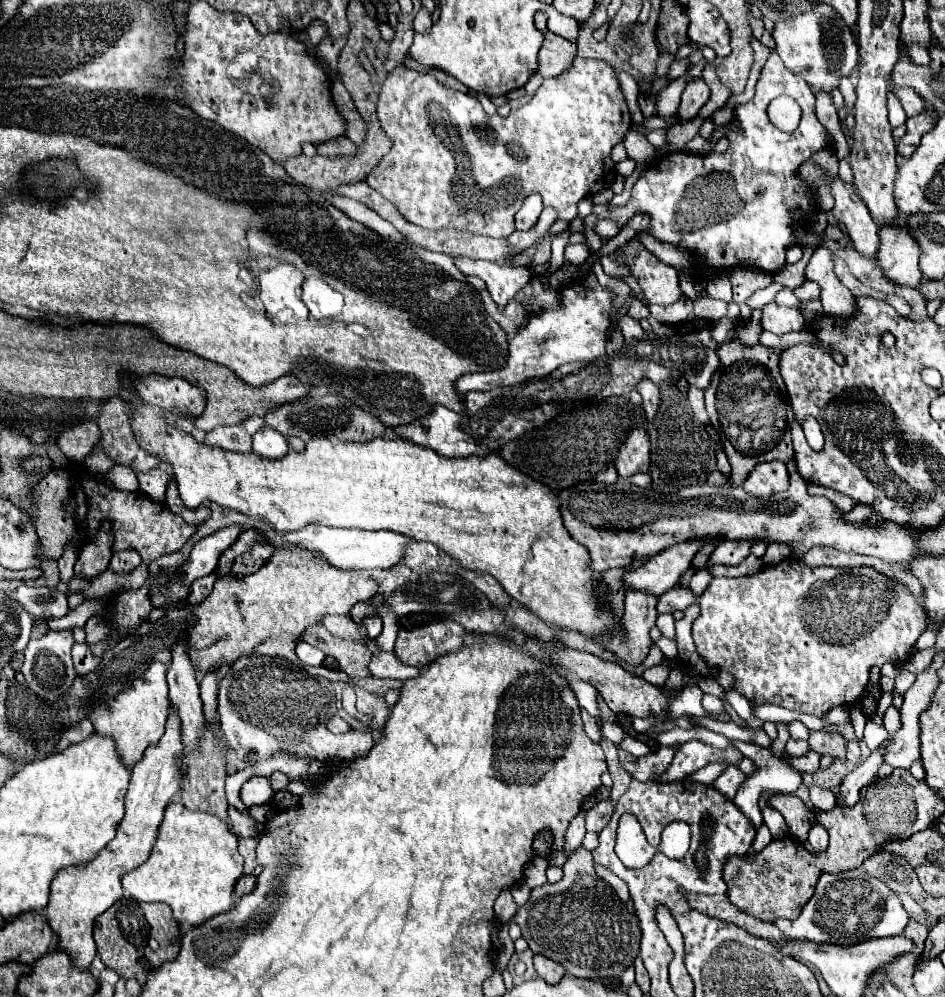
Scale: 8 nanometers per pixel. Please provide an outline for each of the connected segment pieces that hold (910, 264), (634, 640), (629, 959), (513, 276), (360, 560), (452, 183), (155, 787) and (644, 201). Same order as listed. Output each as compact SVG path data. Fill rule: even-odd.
M906 224L900 228L880 228L880 246L876 250L876 266L884 270L886 280L916 288L922 272L918 268L918 246L906 232Z
M628 588L626 592L626 606L622 616L622 626L626 630L624 640L608 640L606 648L614 652L618 658L634 664L636 660L644 660L650 650L650 628L656 622L656 604L658 596L642 590Z
M582 846L564 864L562 880L532 888L530 900L516 910L510 922L522 928L522 938L532 952L560 962L576 978L620 978L640 952L642 932L636 912L628 916L628 906L614 894L610 884L600 880L598 874L594 876L592 854Z
M456 258L456 266L462 274L478 276L486 282L486 288L492 300L498 304L500 310L530 282L532 276L538 276L540 270L536 264L514 268L510 264L494 264L486 260L470 260L470 258Z
M310 524L298 532L288 532L286 540L294 546L306 546L310 550L318 550L330 560L330 564L336 564L340 568L354 568L354 570L374 570L374 568L392 568L398 562L404 560L404 550L412 542L412 538L398 534L398 532L388 532L388 530L342 530L342 528L328 528L320 524Z
M576 58L558 78L546 78L532 100L506 118L488 116L472 94L446 88L432 76L398 64L380 88L376 116L392 148L366 178L366 184L420 228L454 228L494 238L506 238L514 232L514 214L530 192L542 194L544 206L558 208L558 218L574 220L582 198L590 198L614 182L610 150L630 130L630 110L616 74L608 62L594 58Z
M170 706L164 736L158 740L158 744L150 744L144 750L142 760L136 762L132 768L132 778L126 792L126 816L118 824L116 838L106 848L102 848L98 856L88 864L62 868L58 876L52 880L46 916L52 930L60 936L58 946L70 952L70 956L74 956L74 964L78 964L78 968L88 968L94 958L94 918L106 912L110 904L114 904L114 900L122 898L122 874L140 866L150 856L150 850L156 842L158 826L164 818L164 808L180 792L182 774L178 768L178 760L182 758L184 744L180 716L176 714L174 706Z
M776 52L770 54L768 62L764 64L764 68L762 68L762 72L760 72L760 78L758 78L758 82L756 82L756 94L754 94L754 98L752 98L750 102L746 102L746 104L736 106L736 110L734 110L734 118L732 118L730 124L732 124L732 128L730 128L728 134L726 134L726 138L730 140L730 148L728 148L726 152L722 152L722 154L706 154L706 156L692 156L692 154L682 152L682 150L680 150L680 152L672 152L672 154L664 156L662 160L658 160L656 164L648 166L648 170L636 180L636 184L634 184L634 188L632 188L632 196L630 196L630 200L626 202L626 206L612 206L610 202L608 202L608 204L592 204L592 214L596 214L600 220L610 218L612 222L618 224L618 228L624 228L626 222L628 222L632 216L636 216L636 214L648 214L648 216L650 216L648 234L652 234L652 236L654 236L656 240L660 240L660 242L666 242L666 244L672 244L672 246L684 248L686 252L692 252L692 254L698 258L698 260L696 260L696 266L698 266L698 268L700 268L700 266L708 266L708 268L718 270L718 268L736 268L736 266L746 266L746 268L756 268L756 270L764 270L764 272L768 272L768 274L774 274L776 270L780 270L780 268L786 264L786 250L788 250L790 246L794 246L794 244L800 242L800 240L798 240L798 232L796 232L796 228L798 228L800 224L790 216L790 210L794 208L800 216L808 216L808 214L816 208L816 206L814 206L814 200L810 198L810 190L808 190L806 184L804 184L802 180L798 180L794 174L796 174L796 170L798 170L798 166L800 166L802 162L806 162L812 154L820 152L822 148L832 146L834 140L832 140L832 136L828 134L828 130L826 130L826 128L818 122L818 118L816 118L816 112L814 112L814 94L810 92L810 88L806 86L806 82L804 82L800 76L794 76L794 74L782 64L782 60L776 56ZM782 94L792 96L792 98L800 104L800 108L802 108L800 124L798 124L798 128L796 128L794 132L790 132L790 134L778 130L778 128L770 122L770 118L768 118L768 114L766 114L768 104L770 104L776 96L782 96Z

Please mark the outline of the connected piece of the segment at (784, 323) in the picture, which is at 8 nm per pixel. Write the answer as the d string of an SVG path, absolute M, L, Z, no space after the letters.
M776 302L766 304L762 308L762 328L774 334L788 334L798 332L804 328L804 316L788 306L780 306Z

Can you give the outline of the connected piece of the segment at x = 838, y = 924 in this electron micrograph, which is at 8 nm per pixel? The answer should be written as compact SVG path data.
M862 868L846 872L820 872L816 892L810 902L804 906L796 920L774 920L774 924L792 940L834 940L834 944L848 944L848 940L868 940L874 936L898 936L908 924L908 912L902 908L902 902L896 894L880 896L880 880L866 876Z

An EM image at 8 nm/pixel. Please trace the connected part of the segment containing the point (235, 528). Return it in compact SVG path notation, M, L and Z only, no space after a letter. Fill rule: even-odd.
M232 524L196 542L190 552L188 562L182 564L182 572L184 572L182 584L192 584L196 578L208 576L212 570L216 570L222 552L228 550L236 542L242 530L244 530L242 524Z

